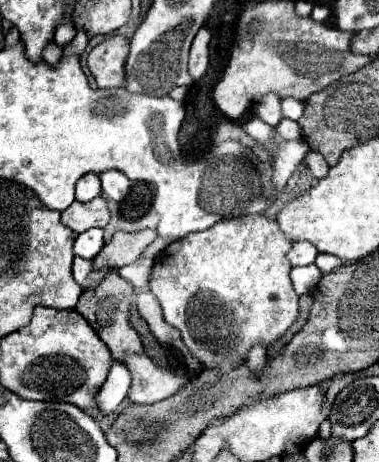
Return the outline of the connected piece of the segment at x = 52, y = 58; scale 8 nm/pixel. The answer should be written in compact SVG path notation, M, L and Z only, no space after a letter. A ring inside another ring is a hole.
M49 42L49 44L45 46L45 50L43 50L43 60L55 66L55 64L61 60L61 54L63 54L63 48L57 46L55 42Z

